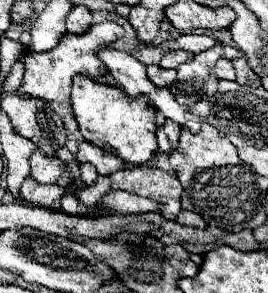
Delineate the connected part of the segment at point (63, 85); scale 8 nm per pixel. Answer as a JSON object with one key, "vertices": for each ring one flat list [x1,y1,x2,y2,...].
{"vertices":[[105,21,99,23,99,27,91,27,89,31,81,33,81,35,71,35,65,33,61,37,61,41,57,43,57,47,53,47,51,51,43,51,43,53,31,53,29,49,19,57,19,61,25,65,25,75,23,75,23,83,19,87,19,91,23,89,31,89,33,97,39,97,51,105,57,105,57,113,61,115,67,133,73,133,77,129,77,121,73,117,73,107,71,107,71,81,77,74,85,75,90,79,96,80,100,75,103,77,107,73,105,63,97,57,97,53,101,49,111,47,117,37,123,37,125,31,121,25]]}

